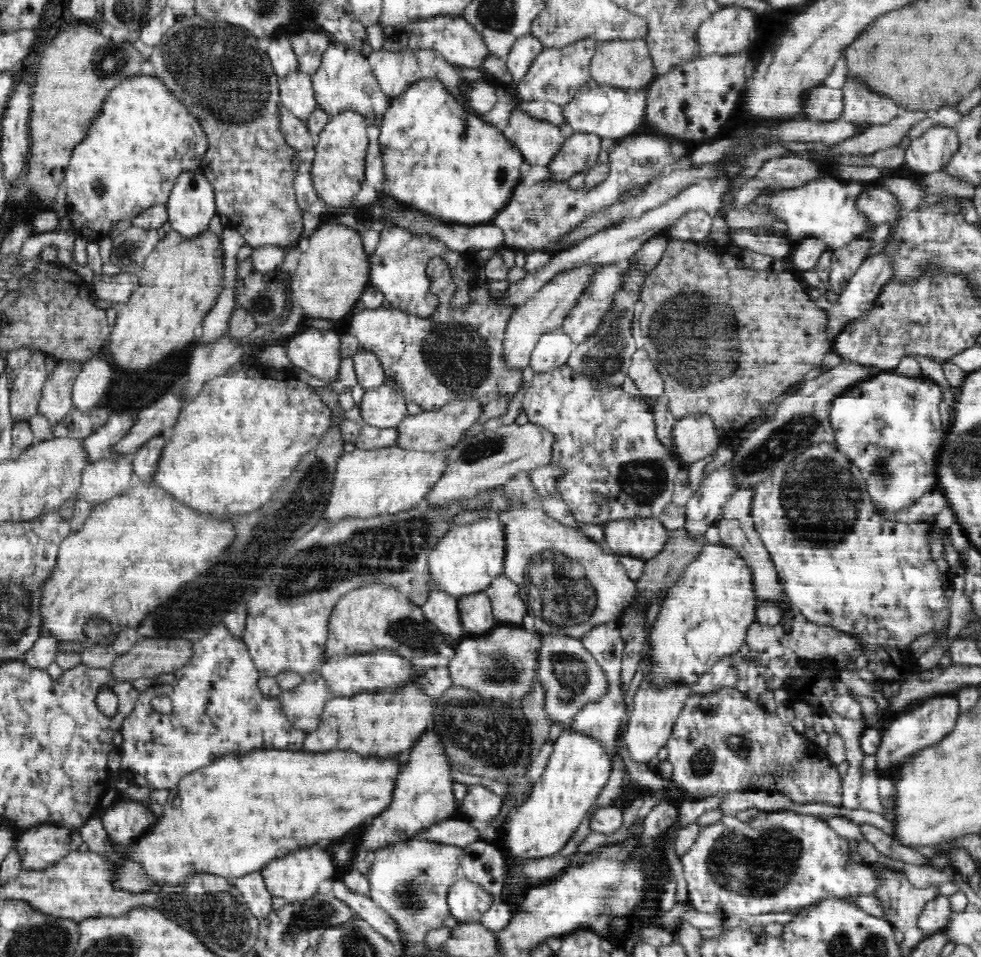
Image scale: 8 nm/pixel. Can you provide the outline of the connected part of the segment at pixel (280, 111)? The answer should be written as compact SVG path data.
M279 102L276 104L276 115L278 115L278 127L284 140L297 150L310 149L315 146L315 140L308 133L306 122L294 116L287 108Z

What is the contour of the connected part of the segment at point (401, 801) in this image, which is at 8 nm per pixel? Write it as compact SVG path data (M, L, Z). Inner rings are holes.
M431 729L428 730L428 734L421 736L409 754L388 812L380 814L380 818L376 818L372 822L372 826L364 830L364 834L356 846L360 850L355 850L355 856L360 854L373 856L378 849L392 843L406 841L414 835L419 835L420 832L430 828L433 824L459 816L457 813L458 802L454 800L452 793L453 782L451 781L450 768L452 766L443 754L438 737L431 732Z

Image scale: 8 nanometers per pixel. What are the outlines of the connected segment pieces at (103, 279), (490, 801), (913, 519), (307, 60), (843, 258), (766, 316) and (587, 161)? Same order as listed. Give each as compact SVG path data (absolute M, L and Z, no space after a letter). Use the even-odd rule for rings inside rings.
M100 273L93 278L91 285L98 299L112 301L115 305L127 303L136 286L132 282L132 273L118 273L113 276Z
M468 786L461 802L461 815L479 826L491 825L502 808L502 797L482 786Z
M938 486L936 490L920 497L919 502L907 511L895 514L893 519L902 524L928 523L946 506L950 506L950 500L948 500L943 487Z
M304 31L290 36L288 43L296 55L298 70L311 75L320 66L321 56L332 41L323 31Z
M865 236L864 240L850 244L850 247L832 250L829 280L834 293L840 294L844 290L848 279L862 264L867 249L872 247L868 245L869 238Z
M670 239L667 242L666 250L664 250L663 255L660 260L655 264L654 268L651 268L647 279L644 281L642 290L641 290L641 307L640 312L638 314L638 320L640 321L641 333L643 336L644 344L643 348L647 349L648 356L652 359L652 364L655 364L655 367L658 369L660 376L663 380L664 385L664 395L666 397L666 406L668 410L678 419L680 416L684 416L684 414L688 414L688 412L694 412L694 410L705 410L705 412L709 412L711 417L715 420L715 425L719 429L720 437L725 437L730 439L731 443L737 441L736 433L740 431L753 417L756 417L759 414L759 411L762 408L767 407L767 405L776 399L783 391L794 385L797 381L801 382L803 376L812 368L820 367L822 364L822 359L824 358L824 354L832 348L833 340L832 334L829 333L829 324L828 317L826 312L822 311L818 306L816 306L815 302L808 294L809 287L806 283L799 277L799 274L789 273L788 271L784 271L781 273L777 273L775 275L767 275L765 272L761 271L752 271L744 266L744 263L741 261L739 256L735 256L731 252L728 251L727 248L722 247L721 250L715 251L706 251L702 247L700 248L698 244L693 243L692 241L680 241L675 239Z
M574 133L567 138L549 165L553 172L551 178L564 181L577 173L590 171L598 162L602 139L594 133Z

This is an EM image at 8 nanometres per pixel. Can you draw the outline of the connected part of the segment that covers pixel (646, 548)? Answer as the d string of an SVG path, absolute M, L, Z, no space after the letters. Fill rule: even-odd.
M659 519L608 520L602 528L604 548L620 557L645 561L659 555L669 537Z

